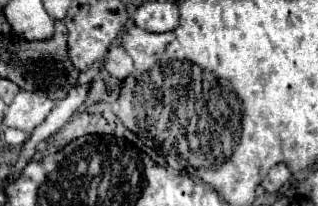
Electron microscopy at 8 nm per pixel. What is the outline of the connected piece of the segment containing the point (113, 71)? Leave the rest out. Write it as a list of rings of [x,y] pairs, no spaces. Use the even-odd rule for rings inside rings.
[[[110,47],[106,61],[104,61],[104,67],[112,77],[122,81],[132,73],[132,59],[122,47]]]

